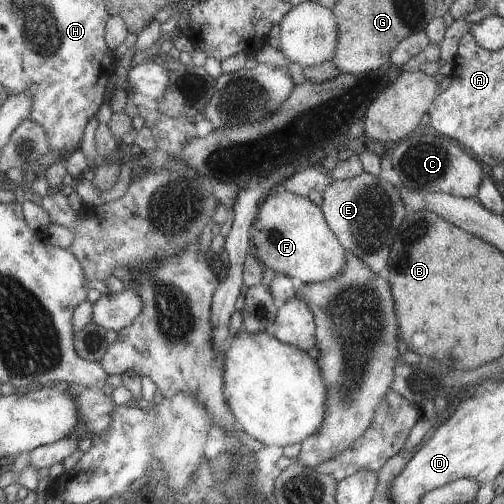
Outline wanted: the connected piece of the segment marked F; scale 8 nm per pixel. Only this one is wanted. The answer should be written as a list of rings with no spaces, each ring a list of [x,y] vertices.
[[[282,187],[262,203],[251,227],[251,240],[253,253],[266,268],[271,268],[276,275],[300,279],[304,284],[333,280],[345,267],[347,250],[328,225],[322,206]]]

